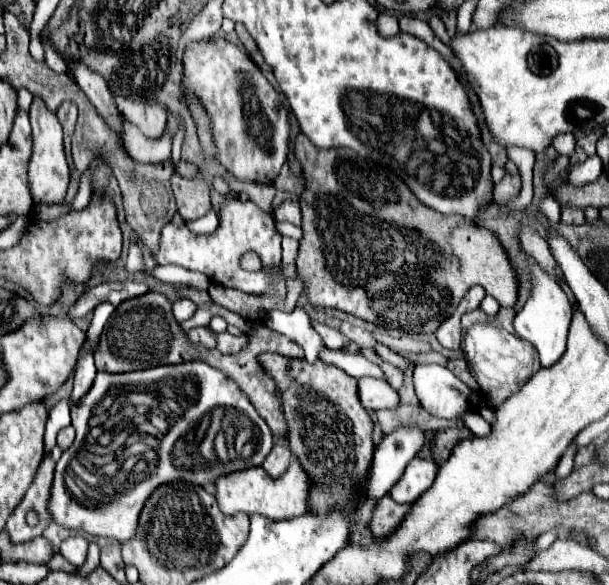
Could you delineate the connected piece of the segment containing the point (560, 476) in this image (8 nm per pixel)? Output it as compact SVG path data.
M571 444L567 448L567 452L563 454L563 458L559 460L559 464L555 468L555 480L557 482L563 482L571 474L571 470L573 470L573 458L575 458L575 444Z

